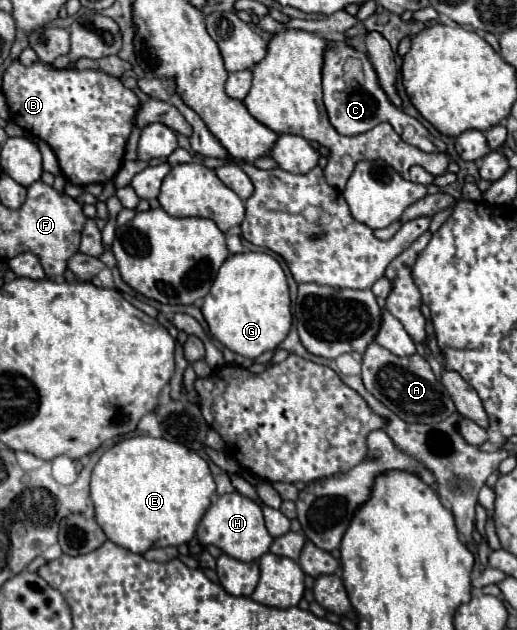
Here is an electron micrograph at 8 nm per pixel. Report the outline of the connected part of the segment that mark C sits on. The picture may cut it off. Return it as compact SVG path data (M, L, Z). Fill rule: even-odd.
M338 39L338 41L328 41L326 51L324 51L324 67L322 67L322 89L324 89L324 105L326 105L326 113L328 119L332 123L332 127L340 133L340 135L360 135L370 131L372 127L376 127L378 123L390 123L396 133L410 145L422 149L422 151L446 151L446 143L442 139L436 139L428 133L428 129L418 123L414 117L410 117L408 113L404 113L402 109L398 109L388 95L384 93L384 89L378 83L378 75L376 69L372 67L372 61L368 59L368 53L354 49L346 39ZM350 55L360 55L360 61L364 65L364 75L366 81L362 85L356 87L348 87L342 79L342 67L346 57Z

